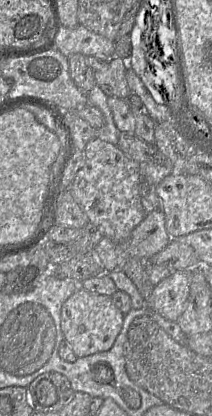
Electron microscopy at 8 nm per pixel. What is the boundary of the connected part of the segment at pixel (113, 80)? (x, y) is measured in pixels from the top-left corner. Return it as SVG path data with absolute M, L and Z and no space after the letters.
M114 56L105 70L94 72L95 83L108 97L128 100L130 89L126 79L127 70L127 61Z

